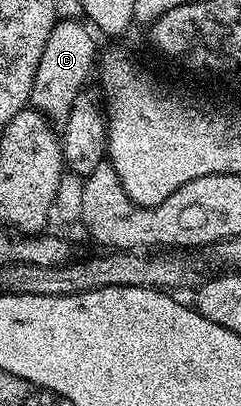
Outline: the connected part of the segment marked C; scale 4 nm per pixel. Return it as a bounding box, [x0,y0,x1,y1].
[30,19,98,127]

